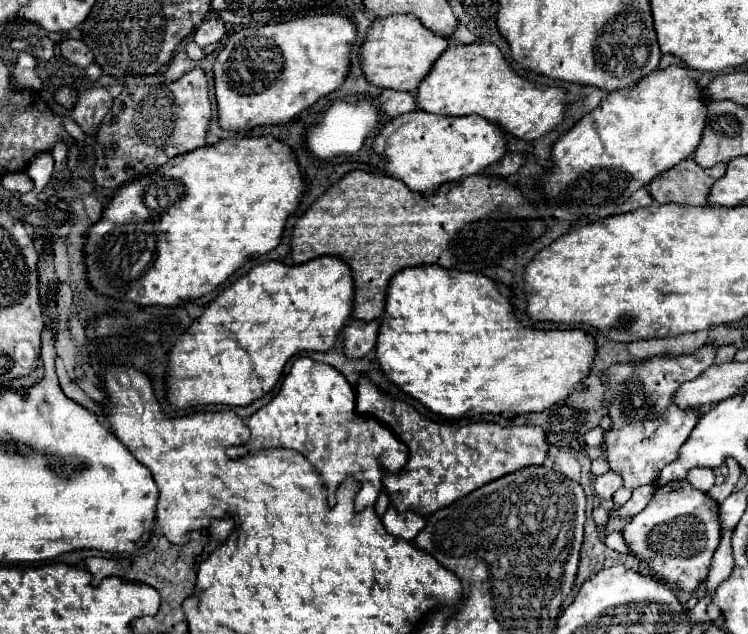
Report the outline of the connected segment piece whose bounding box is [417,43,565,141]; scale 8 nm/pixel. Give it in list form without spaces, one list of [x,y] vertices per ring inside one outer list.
[[[493,43],[449,45],[417,87],[417,109],[441,115],[475,113],[525,141],[543,137],[563,121],[563,99],[565,91],[561,87],[537,85],[519,77]]]

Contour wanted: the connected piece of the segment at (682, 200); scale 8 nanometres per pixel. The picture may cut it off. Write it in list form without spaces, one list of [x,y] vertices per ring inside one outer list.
[[[685,159],[673,169],[657,175],[647,191],[659,203],[677,203],[677,205],[707,205],[707,195],[711,185],[725,175],[725,163],[719,163],[711,169],[697,165],[693,159]]]

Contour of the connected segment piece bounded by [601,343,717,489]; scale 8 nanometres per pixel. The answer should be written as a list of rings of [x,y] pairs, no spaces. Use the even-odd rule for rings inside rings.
[[[705,343],[691,355],[657,355],[641,363],[615,363],[603,371],[601,381],[611,395],[605,405],[611,417],[611,429],[605,433],[605,451],[611,471],[623,477],[625,487],[637,489],[655,483],[661,469],[679,457],[679,447],[695,429],[699,411],[675,407],[675,391],[681,383],[695,379],[713,365],[715,355],[717,345]]]

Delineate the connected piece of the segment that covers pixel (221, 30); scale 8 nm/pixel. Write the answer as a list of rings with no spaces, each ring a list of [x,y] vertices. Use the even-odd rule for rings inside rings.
[[[211,17],[211,19],[205,19],[205,21],[197,27],[193,39],[195,39],[195,43],[197,43],[199,47],[205,47],[205,45],[209,45],[209,43],[217,43],[223,35],[225,35],[225,25],[223,25],[223,21]]]

